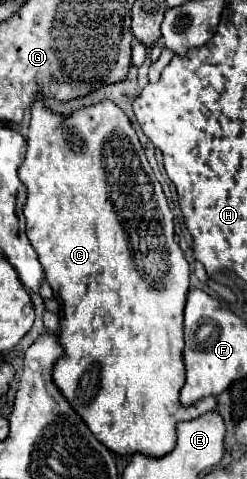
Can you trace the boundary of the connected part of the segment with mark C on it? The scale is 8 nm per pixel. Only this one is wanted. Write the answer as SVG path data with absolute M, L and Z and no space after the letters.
M38 98L32 104L30 110L30 126L28 126L28 136L26 136L26 158L20 164L18 170L20 180L28 188L28 200L24 206L24 216L26 216L26 234L28 240L32 242L40 264L44 266L44 276L50 282L52 290L56 292L56 298L62 302L62 324L60 324L60 344L64 346L64 356L60 362L56 362L56 368L52 372L56 386L68 402L74 406L74 410L80 414L80 418L88 424L92 434L112 452L120 456L128 456L134 452L142 452L146 456L162 456L168 454L174 444L176 444L176 424L180 420L192 420L198 418L204 412L216 410L216 398L204 398L192 408L182 408L180 406L180 388L184 384L184 364L182 364L182 330L184 330L184 304L186 304L186 294L188 294L188 274L190 266L180 250L180 246L174 242L174 218L168 208L166 196L162 192L160 182L156 180L146 156L144 148L138 140L138 134L134 132L130 118L116 106L114 102L98 102L90 108L82 108L74 112L72 116L62 116L58 112L52 112L46 108L44 100Z

